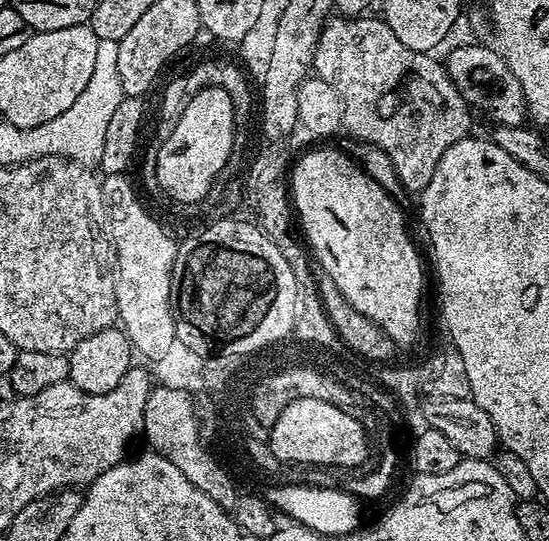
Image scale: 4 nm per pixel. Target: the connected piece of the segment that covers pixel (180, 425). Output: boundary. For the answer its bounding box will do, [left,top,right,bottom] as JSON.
[142,385,240,509]

